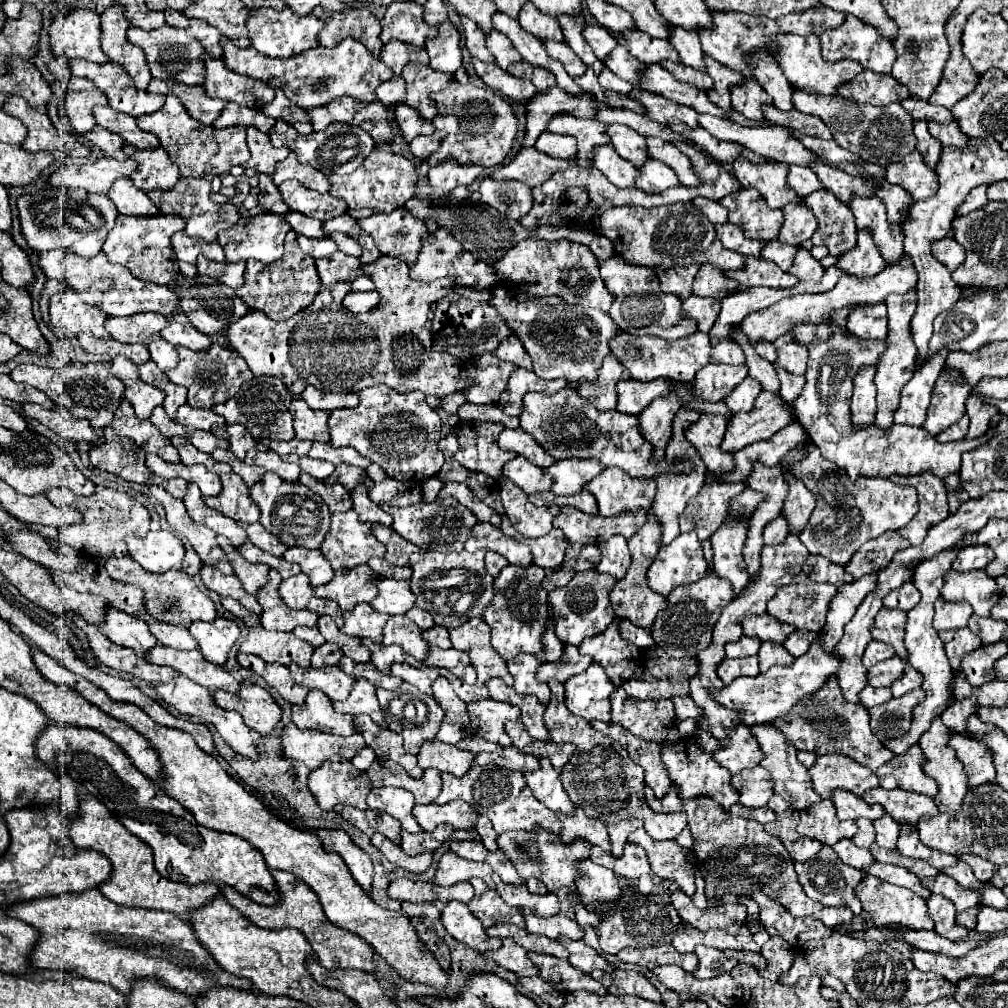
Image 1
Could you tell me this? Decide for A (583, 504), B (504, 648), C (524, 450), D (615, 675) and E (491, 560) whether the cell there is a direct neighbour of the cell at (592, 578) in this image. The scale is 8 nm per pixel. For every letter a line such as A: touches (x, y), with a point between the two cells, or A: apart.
A: apart
B: touches (548, 606)
C: apart
D: touches (599, 633)
E: apart

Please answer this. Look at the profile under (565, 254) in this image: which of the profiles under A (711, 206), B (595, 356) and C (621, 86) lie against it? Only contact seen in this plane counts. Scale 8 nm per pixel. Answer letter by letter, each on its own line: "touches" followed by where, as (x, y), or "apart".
A: apart
B: touches (552, 295)
C: apart

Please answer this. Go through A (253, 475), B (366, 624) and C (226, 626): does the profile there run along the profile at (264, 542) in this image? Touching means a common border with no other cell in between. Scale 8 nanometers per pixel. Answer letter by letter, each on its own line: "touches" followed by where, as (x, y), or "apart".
A: apart
B: apart
C: apart

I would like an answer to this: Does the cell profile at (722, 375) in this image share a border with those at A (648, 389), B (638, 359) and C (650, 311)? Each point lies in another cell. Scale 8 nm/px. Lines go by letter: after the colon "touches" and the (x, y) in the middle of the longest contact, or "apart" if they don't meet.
A: apart
B: touches (698, 370)
C: apart

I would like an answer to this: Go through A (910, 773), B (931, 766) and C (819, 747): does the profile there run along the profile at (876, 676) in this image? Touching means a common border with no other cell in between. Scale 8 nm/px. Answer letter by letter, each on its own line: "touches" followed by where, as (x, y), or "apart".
A: apart
B: apart
C: touches (878, 686)

